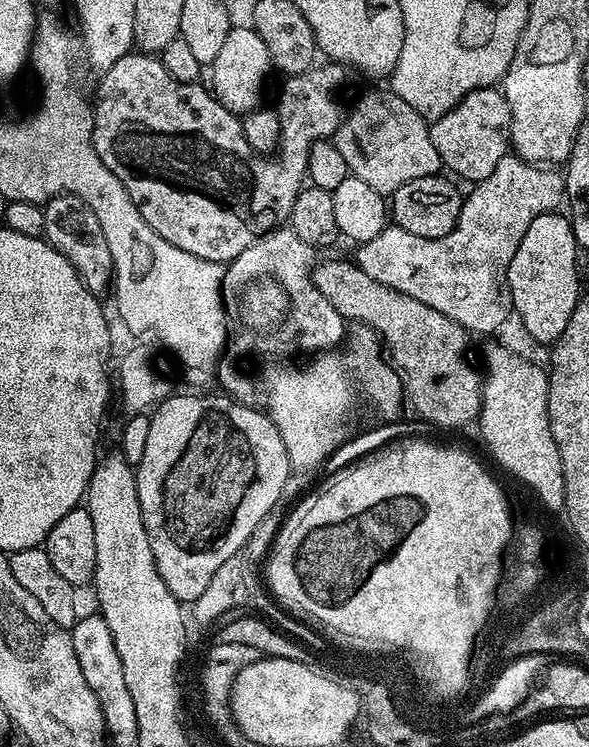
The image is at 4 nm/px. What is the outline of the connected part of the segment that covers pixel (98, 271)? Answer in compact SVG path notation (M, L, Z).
M61 194L52 197L43 205L46 226L43 239L53 244L58 251L78 270L78 278L90 290L90 294L98 297L105 295L104 291L111 289L114 284L112 271L114 270L114 258L110 258L110 245L106 243L106 234L102 234L102 225L86 202L77 196Z

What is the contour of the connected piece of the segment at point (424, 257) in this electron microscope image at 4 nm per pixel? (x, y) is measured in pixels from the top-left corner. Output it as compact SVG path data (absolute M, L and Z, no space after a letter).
M509 154L494 166L490 178L479 181L472 193L464 196L464 205L458 214L458 222L450 234L442 238L418 238L418 234L410 234L406 230L389 226L370 242L359 245L355 249L354 263L370 278L406 294L410 298L418 298L418 302L426 302L426 306L434 306L438 314L446 314L446 318L454 318L469 333L492 332L500 328L513 315L512 295L508 289L508 271L510 258L514 258L514 250L518 250L518 242L522 242L522 234L530 230L530 222L541 216L543 212L555 212L565 203L564 177L555 167L531 164L521 156Z

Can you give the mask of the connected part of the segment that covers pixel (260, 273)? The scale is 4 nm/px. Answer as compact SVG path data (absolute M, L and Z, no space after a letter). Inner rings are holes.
M281 226L260 236L238 258L234 258L225 267L224 282L220 287L220 293L224 296L224 311L230 321L230 352L236 356L244 356L247 352L257 352L260 356L272 356L268 358L280 358L283 352L304 352L312 354L317 350L328 350L340 335L345 335L344 317L334 310L334 306L318 290L318 286L312 281L312 270L317 263L317 253L298 234L294 234L291 227Z

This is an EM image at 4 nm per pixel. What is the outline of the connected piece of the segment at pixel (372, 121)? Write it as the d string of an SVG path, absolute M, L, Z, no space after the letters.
M390 90L384 92L364 92L352 104L352 109L347 109L346 115L341 119L336 130L334 143L342 158L346 158L349 173L362 182L367 182L373 190L391 194L398 190L398 186L406 186L406 182L414 182L414 178L435 176L441 171L442 165L438 158L438 150L434 150L432 129L429 121L414 110L414 106L402 102L398 94Z

